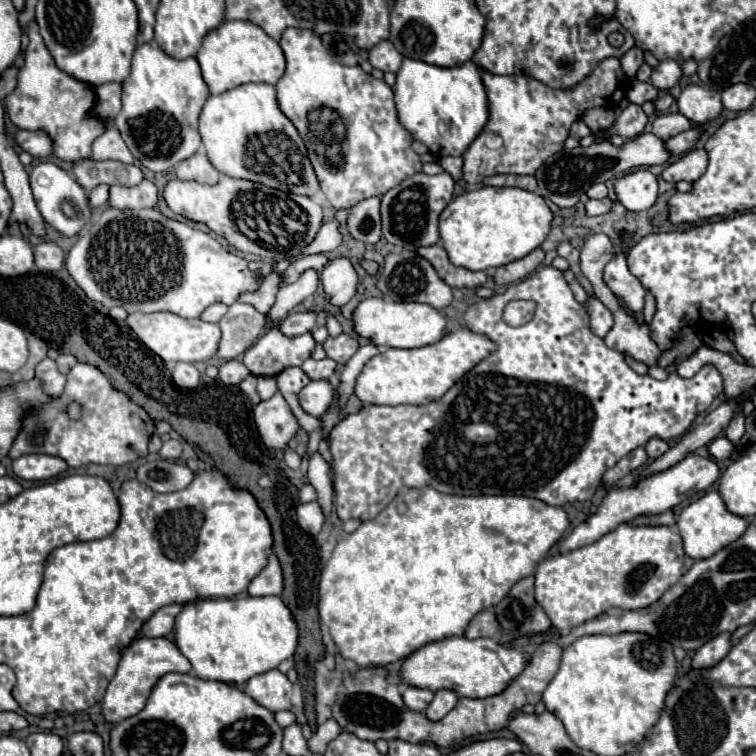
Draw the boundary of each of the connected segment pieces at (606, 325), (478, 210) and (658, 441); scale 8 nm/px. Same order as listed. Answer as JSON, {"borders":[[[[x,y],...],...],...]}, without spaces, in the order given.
{"borders":[[[[590,296],[586,300],[586,310],[588,310],[588,316],[590,316],[590,330],[604,338],[608,334],[608,330],[612,328],[614,324],[614,318],[612,318],[612,312],[594,296]]],[[[494,188],[464,192],[440,216],[440,240],[452,264],[468,270],[494,270],[536,250],[552,228],[552,210],[546,200],[522,188]]],[[[650,438],[648,444],[646,444],[646,452],[648,452],[648,456],[652,460],[658,458],[658,456],[662,456],[666,450],[668,450],[668,442],[664,442],[662,438]]]]}

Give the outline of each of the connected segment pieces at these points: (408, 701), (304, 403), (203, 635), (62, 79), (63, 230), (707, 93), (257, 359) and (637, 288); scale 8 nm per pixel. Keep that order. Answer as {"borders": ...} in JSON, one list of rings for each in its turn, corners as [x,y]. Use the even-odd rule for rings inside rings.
{"borders":[[[[408,686],[402,694],[404,698],[404,704],[410,708],[410,710],[416,710],[416,712],[424,712],[428,708],[428,704],[432,702],[434,698],[434,692],[428,690],[428,688],[416,688],[416,686]]],[[[326,380],[310,382],[298,394],[302,410],[316,418],[320,418],[328,410],[328,404],[332,402],[332,398],[334,398],[334,388]]],[[[278,596],[262,598],[214,598],[214,600],[196,600],[184,604],[174,622],[174,642],[178,650],[190,660],[198,678],[216,680],[226,684],[244,684],[256,674],[264,674],[276,668],[280,662],[294,656],[298,644],[298,628],[292,620],[290,610]]],[[[32,20],[28,24],[30,44],[24,50],[24,66],[18,70],[18,82],[12,94],[2,102],[8,110],[12,124],[20,130],[42,130],[50,136],[54,156],[62,162],[80,162],[92,156],[92,142],[108,128],[104,120],[92,114],[96,106],[96,94],[90,84],[72,78],[62,72],[52,60],[44,40],[40,38],[38,26]]],[[[38,162],[30,172],[30,188],[32,188],[34,200],[36,200],[36,206],[42,214],[42,218],[62,236],[66,236],[66,238],[76,236],[82,228],[86,228],[92,222],[92,210],[88,204],[86,190],[74,180],[74,176],[70,176],[58,164]]],[[[686,86],[678,96],[678,112],[696,124],[714,120],[722,112],[720,94],[708,86]]],[[[272,328],[244,352],[242,362],[254,376],[276,376],[288,366],[302,366],[314,348],[312,334],[286,338],[278,328]]],[[[618,252],[614,258],[606,264],[604,270],[604,282],[610,286],[610,290],[626,304],[630,312],[642,312],[644,308],[644,294],[648,292],[642,282],[628,270],[626,254]]]]}

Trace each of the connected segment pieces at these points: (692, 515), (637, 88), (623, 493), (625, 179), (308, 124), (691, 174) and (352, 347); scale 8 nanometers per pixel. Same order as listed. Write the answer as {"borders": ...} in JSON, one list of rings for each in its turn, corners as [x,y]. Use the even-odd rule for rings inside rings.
{"borders":[[[[716,490],[706,492],[702,498],[694,500],[692,504],[688,504],[678,520],[676,526],[680,522],[680,536],[684,540],[684,552],[694,558],[694,560],[702,560],[702,558],[710,558],[712,554],[716,554],[720,548],[732,544],[736,538],[740,538],[744,534],[744,530],[748,528],[748,520],[742,516],[736,516],[732,512],[726,510],[722,496]]],[[[634,80],[632,82],[632,86],[630,86],[630,90],[626,93],[626,98],[630,100],[630,102],[634,102],[634,104],[644,104],[644,102],[648,102],[648,100],[656,100],[658,98],[658,90],[650,84],[650,82],[640,82],[640,80]]],[[[690,454],[690,456],[686,456],[682,462],[678,462],[676,466],[672,466],[672,468],[668,468],[668,470],[664,470],[664,472],[652,474],[652,476],[640,480],[640,482],[634,484],[634,486],[628,486],[628,488],[612,488],[612,490],[604,496],[604,500],[602,500],[598,512],[592,514],[592,516],[590,516],[586,522],[582,522],[580,526],[576,526],[576,528],[568,534],[568,538],[564,538],[564,540],[560,542],[560,552],[564,554],[564,552],[576,550],[576,548],[580,548],[580,546],[592,544],[592,542],[596,542],[600,536],[612,532],[618,524],[630,522],[630,520],[634,520],[634,518],[640,516],[640,514],[660,514],[660,512],[666,512],[666,510],[678,506],[678,504],[684,500],[686,492],[690,492],[690,496],[692,496],[692,494],[696,494],[696,492],[708,490],[708,488],[718,480],[718,476],[720,476],[720,472],[718,472],[718,464],[716,464],[714,460],[704,458],[704,456],[698,456],[698,454]]],[[[636,170],[624,174],[614,182],[618,200],[632,212],[648,210],[658,196],[658,180],[650,170]]],[[[288,28],[280,38],[280,46],[286,56],[286,72],[276,84],[280,110],[304,140],[320,188],[336,210],[348,210],[360,200],[384,196],[392,186],[398,186],[404,178],[422,170],[420,156],[410,146],[412,134],[398,122],[394,94],[384,80],[372,78],[360,66],[338,64],[312,30]]],[[[696,148],[696,150],[686,152],[676,162],[668,164],[664,168],[664,172],[662,172],[662,178],[666,182],[680,182],[680,180],[694,182],[694,180],[698,180],[704,174],[706,166],[708,166],[708,154],[706,154],[706,150],[704,148]]],[[[344,332],[338,334],[338,336],[328,336],[324,340],[324,344],[322,344],[326,356],[332,358],[334,362],[342,364],[342,366],[354,356],[354,352],[358,350],[358,346],[360,346],[358,340],[352,338],[352,336],[348,336],[348,334],[344,334]]]]}

